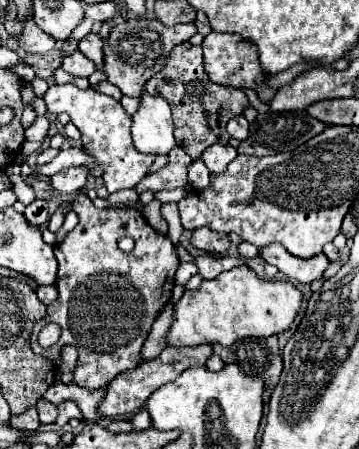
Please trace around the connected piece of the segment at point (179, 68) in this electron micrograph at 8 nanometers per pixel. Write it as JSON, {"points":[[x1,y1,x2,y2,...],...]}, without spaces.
{"points":[[182,43,182,45,176,45,176,49,172,49,164,69,148,79,146,91,158,97,164,97,170,103,176,143,192,159,198,159,202,151,212,143,228,143,230,137,226,133,226,123,232,117,242,115,244,109,250,105,244,91,222,87,210,81,202,63,202,47,190,45,190,43]]}

